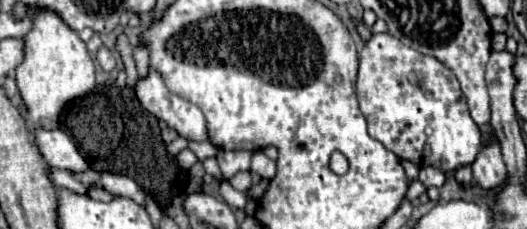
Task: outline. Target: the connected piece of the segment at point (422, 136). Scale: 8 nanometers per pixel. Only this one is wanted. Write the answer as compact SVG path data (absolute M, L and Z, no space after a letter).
M372 34L364 44L356 98L368 122L368 134L400 160L450 172L472 164L482 146L482 134L468 114L456 76L436 58L404 48L394 36Z

